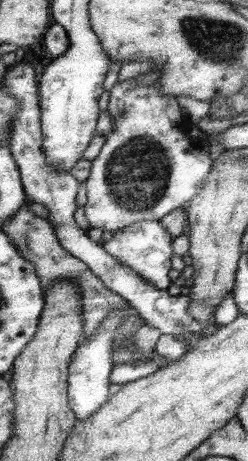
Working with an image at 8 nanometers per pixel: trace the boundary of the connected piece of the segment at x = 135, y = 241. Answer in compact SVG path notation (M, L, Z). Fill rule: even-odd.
M136 221L119 231L115 231L113 238L105 242L103 247L117 261L141 274L151 285L167 290L169 283L171 283L171 279L169 279L171 257L173 257L171 241L173 241L172 234L160 221Z

